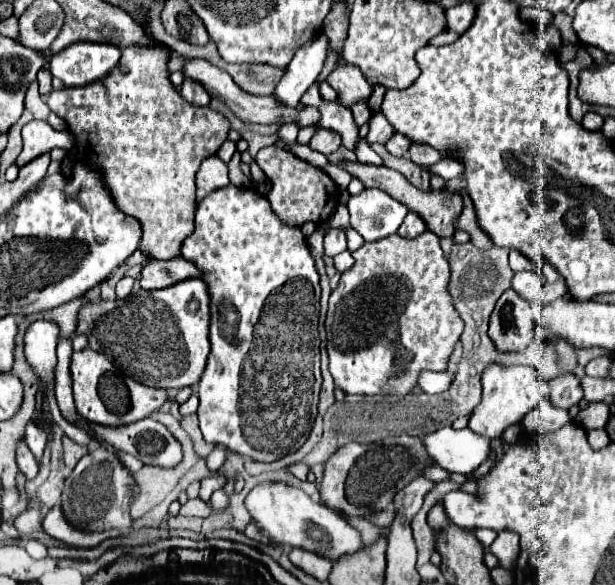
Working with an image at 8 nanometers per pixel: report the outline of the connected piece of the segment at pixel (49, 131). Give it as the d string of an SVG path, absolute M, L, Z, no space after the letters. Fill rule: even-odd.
M29 121L23 127L23 151L17 157L17 165L29 163L35 155L39 157L53 147L65 147L69 151L73 145L73 135L69 131L57 131L47 121Z

